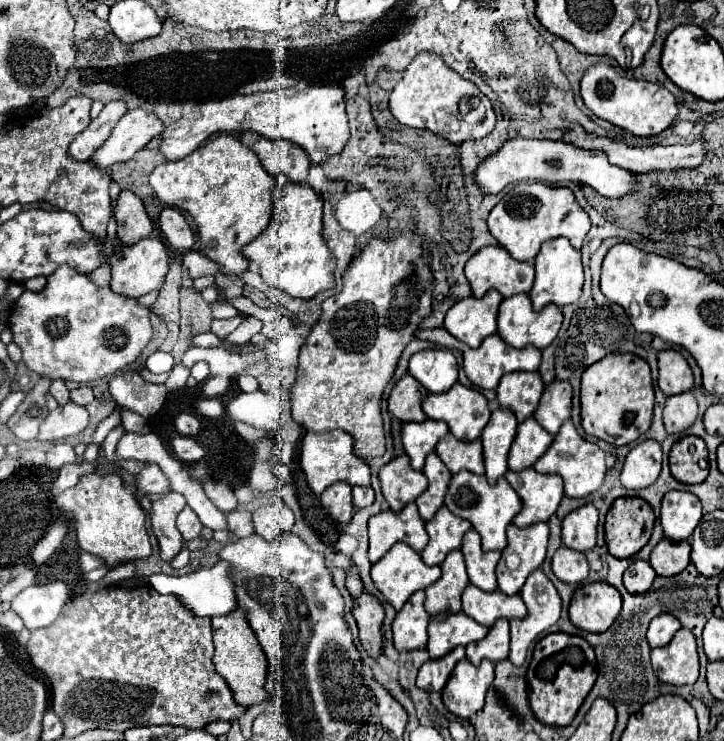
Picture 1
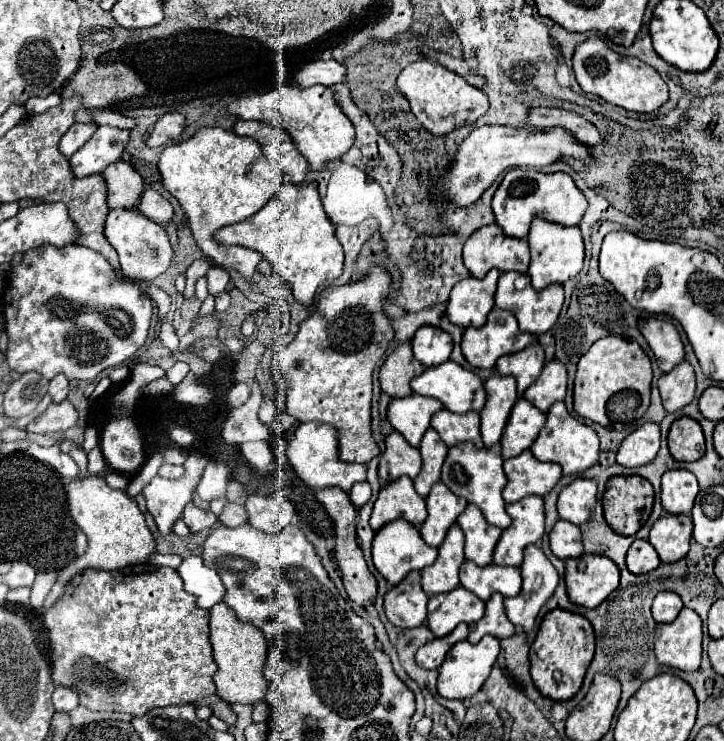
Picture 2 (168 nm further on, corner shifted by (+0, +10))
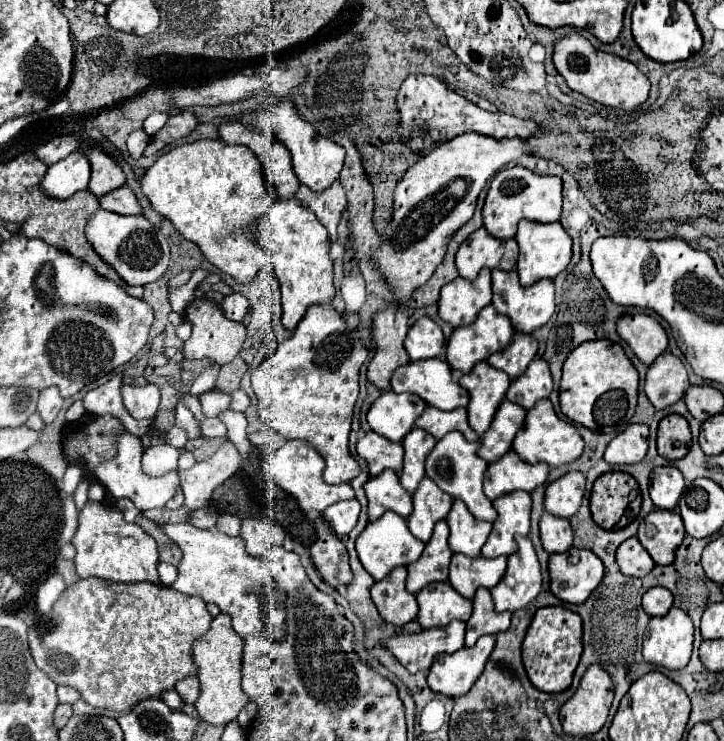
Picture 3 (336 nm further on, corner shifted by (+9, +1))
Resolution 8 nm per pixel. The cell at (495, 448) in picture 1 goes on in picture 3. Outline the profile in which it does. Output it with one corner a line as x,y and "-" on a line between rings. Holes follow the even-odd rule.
481,361
471,369
471,373
461,375
459,383
471,397
467,405
469,425
477,431
477,435
483,435
489,429
499,403
505,399
511,379
507,373
501,373
487,361

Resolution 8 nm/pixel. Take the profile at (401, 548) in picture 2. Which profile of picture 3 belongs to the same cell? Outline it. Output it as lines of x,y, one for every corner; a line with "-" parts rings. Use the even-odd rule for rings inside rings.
383,513
381,521
371,521
367,527
361,531
361,535
355,541
357,545
357,555
365,567
365,571
375,579
381,581
385,579
393,567
397,565
409,565
417,561
423,553
423,541
417,541
417,537
411,535
407,521
397,517
397,513

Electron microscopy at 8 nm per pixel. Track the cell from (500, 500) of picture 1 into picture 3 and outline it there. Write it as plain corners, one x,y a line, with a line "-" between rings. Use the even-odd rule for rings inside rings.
457,431
447,433
441,441
437,441
433,451
427,455
425,471
427,471
429,479
433,479
445,493
449,493
455,499
463,499
465,505
469,507
469,511
477,519
495,521
497,519
495,507
483,493
483,473
487,469
487,463
477,455
477,449
479,449
477,445
479,443
465,441
465,437
461,437
461,433
457,433

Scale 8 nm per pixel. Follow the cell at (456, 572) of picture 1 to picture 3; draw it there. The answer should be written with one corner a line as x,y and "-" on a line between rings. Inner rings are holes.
437,521
435,531
431,539
425,543
425,551
421,557
407,567
407,591
417,593
425,585
433,581
447,581
449,575
449,561
451,561
451,549
447,543
449,527
447,521

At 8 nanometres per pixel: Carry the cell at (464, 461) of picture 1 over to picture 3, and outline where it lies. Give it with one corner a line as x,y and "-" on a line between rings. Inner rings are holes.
425,407
425,413
417,419
415,427
425,429
435,439
441,439
445,433
449,433
449,431
455,429
455,431
463,433
463,437
467,441
479,441
477,433
467,423
467,409
465,407
453,409
453,411
441,411
441,409

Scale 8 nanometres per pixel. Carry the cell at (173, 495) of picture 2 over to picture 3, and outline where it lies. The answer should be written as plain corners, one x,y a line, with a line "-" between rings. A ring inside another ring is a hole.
127,431
119,435
117,439
117,457
111,459
111,461
105,461
97,467
95,471
95,477
101,485
105,485
105,489
115,497
115,499
121,499
121,497
127,497
131,499
141,511
147,511
147,509
155,509
155,507
165,507
165,503
177,493
181,481
179,481
179,473
177,471
169,471
161,477
151,477
151,475
145,475
141,466
141,459
143,455
143,443
139,437
135,435
129,435

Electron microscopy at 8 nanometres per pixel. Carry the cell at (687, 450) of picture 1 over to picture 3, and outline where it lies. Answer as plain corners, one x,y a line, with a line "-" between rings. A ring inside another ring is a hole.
667,415
659,423
657,431
657,451
665,459
681,459
689,451
691,445
691,431
689,423
681,415

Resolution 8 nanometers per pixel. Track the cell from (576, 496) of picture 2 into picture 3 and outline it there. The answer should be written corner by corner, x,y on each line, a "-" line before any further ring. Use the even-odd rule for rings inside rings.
569,471
547,485
545,511
559,517
571,517
579,511
583,493
585,493
585,475
581,471

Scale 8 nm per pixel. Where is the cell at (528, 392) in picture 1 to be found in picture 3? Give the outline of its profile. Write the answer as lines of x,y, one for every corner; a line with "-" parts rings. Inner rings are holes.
515,333
513,343
509,343
503,351
489,355
489,365
505,371
511,379
517,379
527,365
533,361
537,353
537,339
527,333

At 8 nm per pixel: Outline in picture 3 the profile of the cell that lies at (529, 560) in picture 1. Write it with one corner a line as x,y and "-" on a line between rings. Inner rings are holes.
525,491
505,493
505,497
497,497
493,505
497,509
497,521
493,523
493,531
481,549
481,555
489,559
515,553
515,535
529,535
531,495

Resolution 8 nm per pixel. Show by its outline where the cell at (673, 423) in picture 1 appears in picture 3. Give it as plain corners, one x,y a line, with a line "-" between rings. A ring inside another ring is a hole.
665,351
647,369
645,395
655,409
665,409
677,403
689,387
687,369
679,357

